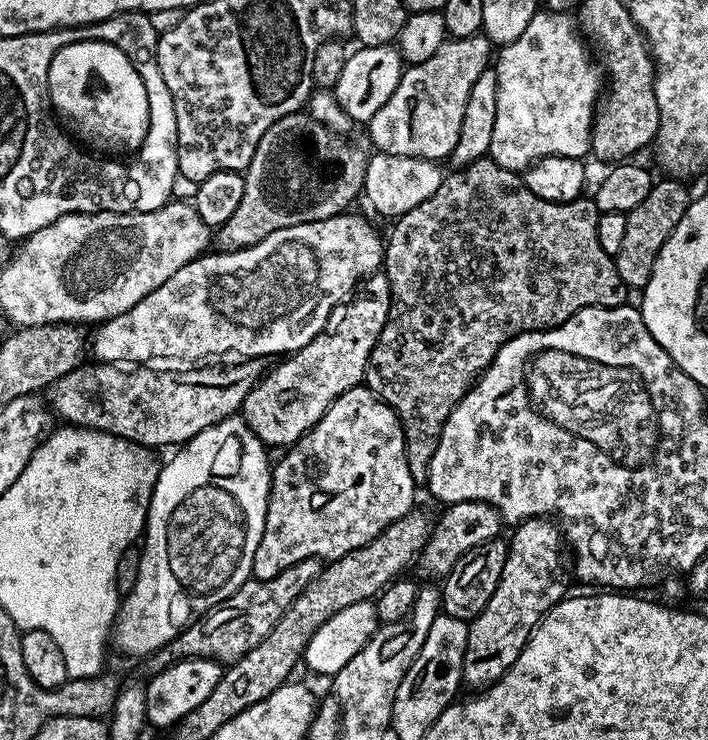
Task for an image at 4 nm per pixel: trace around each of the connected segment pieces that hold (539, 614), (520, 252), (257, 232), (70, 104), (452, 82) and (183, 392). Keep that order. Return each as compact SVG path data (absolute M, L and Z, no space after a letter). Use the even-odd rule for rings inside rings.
M535 516L515 525L508 540L506 566L498 590L490 594L490 602L468 624L466 654L462 662L463 683L472 690L491 688L518 662L518 654L526 646L540 620L559 600L565 599L564 564L556 547L562 544L562 533L551 519Z
M485 158L475 160L465 168L449 171L438 186L438 190L434 190L434 194L426 198L426 202L414 206L414 210L406 214L395 217L393 224L396 225L393 226L392 233L386 236L382 265L382 271L388 277L392 305L386 326L368 359L368 365L364 371L364 384L375 396L385 400L396 411L396 416L400 420L400 429L404 431L404 453L408 459L410 474L417 485L427 485L430 458L438 446L438 438L442 434L442 426L446 418L450 418L458 402L492 365L492 359L509 338L525 330L555 328L557 324L566 322L575 312L583 308L617 308L629 299L630 290L618 274L615 259L610 254L606 254L606 250L602 250L598 242L600 214L596 209L595 199L592 198L581 198L561 204L546 202L546 198L538 198L538 194L530 194L530 190L517 173L498 166L491 158Z
M301 110L286 114L266 134L262 134L262 142L254 150L254 158L250 158L250 166L246 169L242 202L238 210L226 218L224 225L215 233L214 244L221 252L236 252L239 248L249 248L262 238L274 234L274 230L286 230L286 226L298 226L302 222L318 222L331 216L347 213L348 208L364 190L366 166L370 155L369 149L360 144L351 144L347 135L333 132L322 122L318 122L307 111Z
M83 40L58 50L48 71L48 98L67 131L97 153L120 158L123 152L135 153L144 144L150 118L146 86L140 71L118 46L105 40Z
M458 36L444 40L434 53L434 58L426 58L426 62L405 67L400 73L400 81L394 94L386 98L386 106L382 106L382 110L378 110L378 114L367 121L368 136L373 144L371 147L376 152L385 152L391 156L417 156L437 162L443 161L443 156L444 159L451 157L458 142L458 134L462 130L462 118L466 114L470 90L474 90L474 82L478 82L485 68L489 67L493 56L494 45L487 36Z
M85 363L52 383L51 411L56 411L65 425L109 432L153 450L161 450L167 444L183 446L202 430L222 422L227 416L237 415L246 394L257 382L255 375L240 376L223 388L220 384L204 384L196 372L184 380L180 372L155 372L152 366L121 370L114 364L91 363Z

